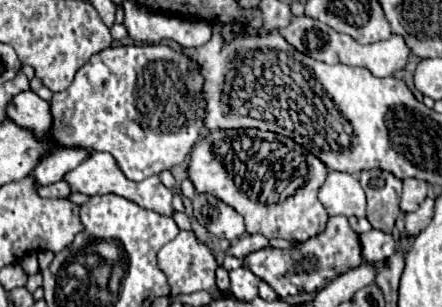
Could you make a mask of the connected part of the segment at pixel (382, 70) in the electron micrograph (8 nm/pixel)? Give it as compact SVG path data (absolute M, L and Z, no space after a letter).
M309 16L293 18L291 24L279 32L291 46L295 46L299 52L303 52L315 60L321 60L325 64L337 64L339 62L339 64L347 64L347 66L363 66L379 78L391 76L391 74L403 70L411 58L411 48L407 48L403 36L393 34L389 40L381 40L375 44L359 44L351 36L339 34L331 26L327 26L315 18L309 18Z

